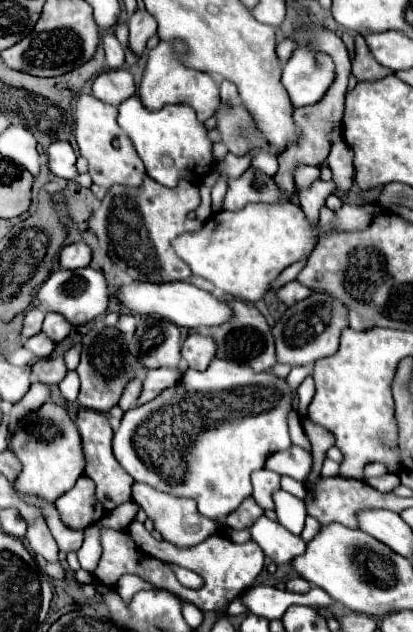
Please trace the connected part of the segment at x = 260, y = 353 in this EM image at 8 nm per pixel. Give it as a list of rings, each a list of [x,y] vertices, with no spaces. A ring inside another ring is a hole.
[[[231,301],[231,307],[235,307],[235,317],[229,323],[223,323],[219,327],[213,327],[211,335],[217,343],[217,357],[233,359],[245,365],[251,365],[255,371],[269,371],[277,359],[275,359],[275,339],[271,335],[271,327],[267,325],[265,317],[249,303],[243,301]]]

